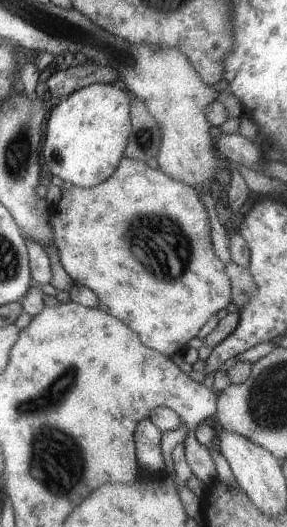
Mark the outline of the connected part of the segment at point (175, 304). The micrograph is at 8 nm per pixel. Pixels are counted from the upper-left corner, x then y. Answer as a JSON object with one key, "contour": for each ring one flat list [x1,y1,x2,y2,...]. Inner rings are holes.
{"contour":[[123,157,113,175,95,187,81,188,73,185,73,183,65,182,60,188,61,201,51,207,49,223,51,223,51,229,53,229,52,243,57,247,61,266,67,271,67,275,74,284,93,289,97,293,97,297,99,297,98,308,105,311,105,313,109,313,109,315,113,315,113,317,117,317,117,319,121,319,127,327,131,327,135,333,139,333,141,343,145,343,146,347,171,358,185,346,187,347,189,341,198,335,207,321,211,317,217,316,217,313,221,309,227,308,232,301,230,279,225,273,226,265,214,253,209,214,195,187,173,179,171,175,166,175,159,168,152,169,146,162]]}

